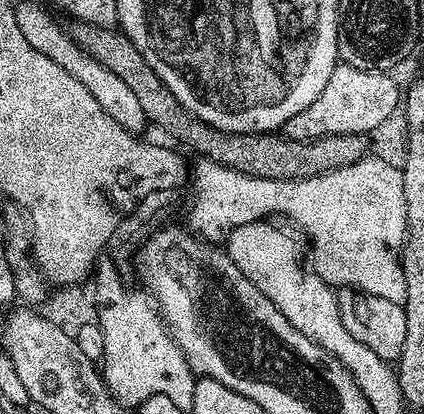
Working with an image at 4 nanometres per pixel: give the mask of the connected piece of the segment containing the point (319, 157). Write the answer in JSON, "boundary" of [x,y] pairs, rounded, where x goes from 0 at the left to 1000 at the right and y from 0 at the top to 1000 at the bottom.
{"boundary":[[[167,46],[153,60],[158,87],[198,121],[198,130],[226,140],[245,169],[274,179],[304,213],[311,229],[330,246],[347,292],[382,319],[394,319],[410,338],[432,348],[427,355],[458,357],[460,379],[495,386],[521,406],[545,406],[566,420],[611,425],[634,435],[724,435],[738,425],[762,425],[776,415],[797,415],[840,391],[866,384],[868,338],[861,326],[792,324],[752,338],[677,338],[663,324],[623,319],[521,319],[517,309],[481,297],[455,280],[420,239],[377,198],[368,169],[340,150],[340,130],[269,63],[243,63],[231,53]]]}

